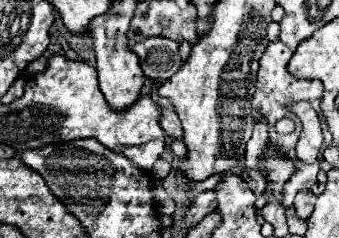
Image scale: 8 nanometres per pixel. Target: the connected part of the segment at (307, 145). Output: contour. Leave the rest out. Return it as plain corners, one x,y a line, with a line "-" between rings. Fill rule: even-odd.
308,102
296,104
292,112
300,118
303,130
296,146
296,156
301,162
312,164
320,156
320,146
322,146
322,124
318,114

